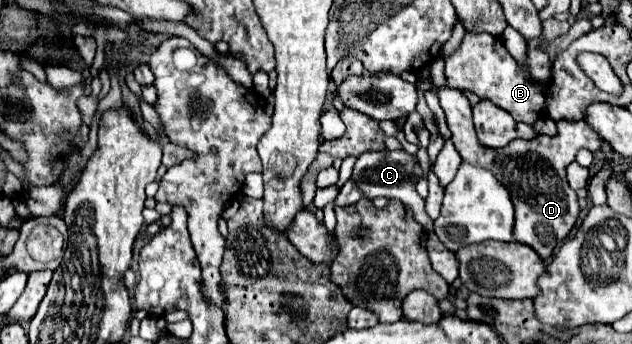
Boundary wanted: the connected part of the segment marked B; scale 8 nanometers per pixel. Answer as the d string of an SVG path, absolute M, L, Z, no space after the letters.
M549 18L543 24L542 35L529 42L529 68L519 68L519 64L511 58L511 54L505 50L503 42L491 34L465 34L463 44L457 54L445 58L445 76L449 88L459 90L471 90L479 98L487 98L499 108L507 110L515 120L533 124L537 118L543 116L543 102L545 96L541 92L541 85L551 82L552 62L544 48L545 41L551 41L569 30L567 22L559 22L555 18Z

